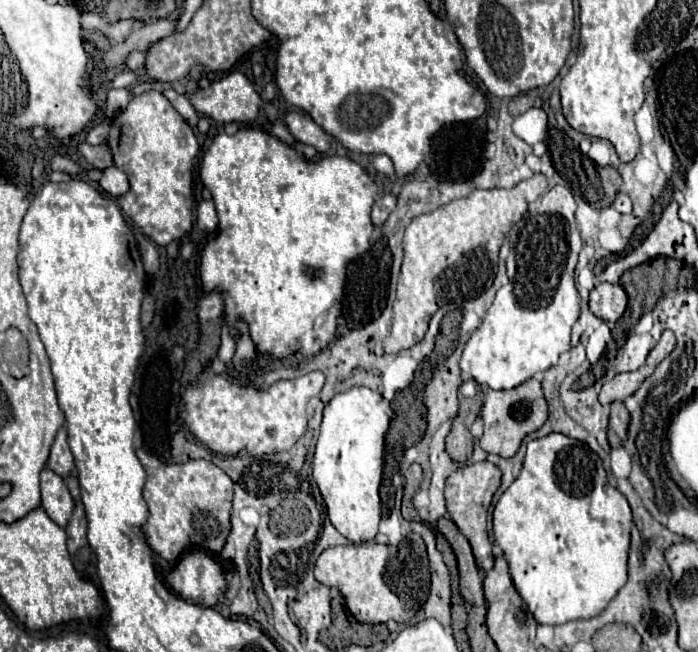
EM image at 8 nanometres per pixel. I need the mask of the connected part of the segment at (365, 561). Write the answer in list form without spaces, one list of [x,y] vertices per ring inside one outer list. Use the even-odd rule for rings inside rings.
[[[408,534],[398,546],[388,544],[346,544],[324,550],[316,562],[316,580],[334,586],[346,600],[348,610],[356,620],[366,624],[378,622],[408,622],[426,602],[430,594],[430,572],[426,544],[422,536]]]

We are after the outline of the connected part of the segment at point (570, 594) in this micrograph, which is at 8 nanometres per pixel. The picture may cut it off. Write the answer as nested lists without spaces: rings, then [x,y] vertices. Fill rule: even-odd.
[[[548,434],[528,442],[520,476],[502,494],[494,508],[494,538],[504,550],[514,586],[538,624],[566,624],[598,616],[628,580],[628,548],[632,512],[628,500],[608,486],[606,472],[598,454],[588,444],[564,434]]]

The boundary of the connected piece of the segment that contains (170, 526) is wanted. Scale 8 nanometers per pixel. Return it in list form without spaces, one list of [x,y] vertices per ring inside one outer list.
[[[138,450],[138,458],[148,474],[144,500],[150,514],[142,524],[148,546],[170,564],[174,564],[182,556],[182,552],[190,548],[220,554],[226,536],[230,534],[230,504],[234,486],[232,480],[210,460],[166,464],[144,450]]]

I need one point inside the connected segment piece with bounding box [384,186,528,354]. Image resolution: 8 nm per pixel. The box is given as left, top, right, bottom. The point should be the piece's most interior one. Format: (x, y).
(450, 252)

